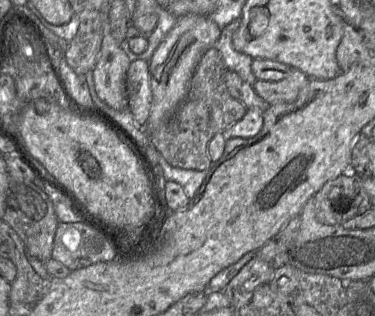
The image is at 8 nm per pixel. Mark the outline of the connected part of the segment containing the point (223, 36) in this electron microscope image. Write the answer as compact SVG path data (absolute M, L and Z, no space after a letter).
M236 19L222 28L219 39L213 48L220 52L228 70L236 72L242 80L253 85L257 80L252 72L254 59L245 53L236 51L232 44L232 36L239 25L240 20Z

